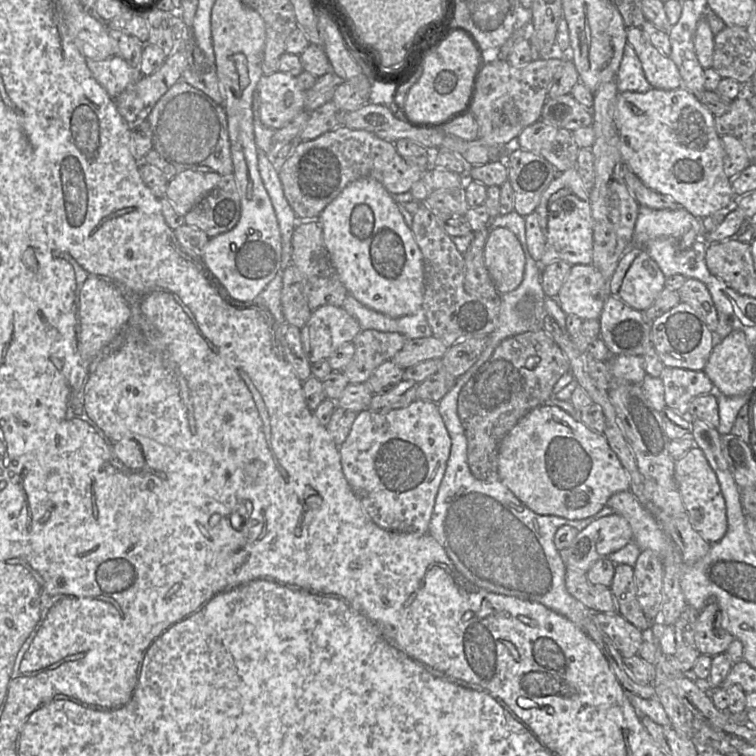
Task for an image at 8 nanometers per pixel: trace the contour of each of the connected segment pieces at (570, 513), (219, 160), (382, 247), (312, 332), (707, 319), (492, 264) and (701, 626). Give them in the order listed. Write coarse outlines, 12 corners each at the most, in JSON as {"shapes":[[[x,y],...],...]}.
{"shapes":[[[551,404],[502,439],[499,480],[533,512],[591,517],[630,477]],[[180,80],[147,119],[177,172],[233,172],[222,106]],[[375,179],[316,219],[340,281],[399,318],[421,309],[422,252]],[[323,305],[300,329],[310,363],[353,342],[357,320]],[[688,278],[677,292],[715,332],[718,316],[706,285]],[[490,231],[484,263],[499,294],[517,289],[525,271],[518,238]],[[716,603],[698,612],[694,639],[709,656],[725,653],[734,640]]]}

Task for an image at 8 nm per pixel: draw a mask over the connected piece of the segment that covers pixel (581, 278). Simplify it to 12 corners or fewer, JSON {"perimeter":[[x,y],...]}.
{"perimeter":[[574,265],[556,296],[566,315],[598,320],[609,280]]}

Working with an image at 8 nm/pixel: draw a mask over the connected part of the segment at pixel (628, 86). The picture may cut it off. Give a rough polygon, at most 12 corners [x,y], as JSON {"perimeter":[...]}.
{"perimeter":[[630,44],[625,46],[615,83],[619,93],[652,88]]}

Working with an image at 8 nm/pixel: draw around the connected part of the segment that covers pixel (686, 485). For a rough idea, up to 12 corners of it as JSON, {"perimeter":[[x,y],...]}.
{"perimeter":[[701,449],[675,461],[692,528],[710,544],[727,532],[726,505]]}

